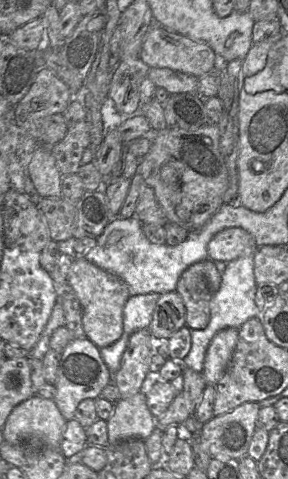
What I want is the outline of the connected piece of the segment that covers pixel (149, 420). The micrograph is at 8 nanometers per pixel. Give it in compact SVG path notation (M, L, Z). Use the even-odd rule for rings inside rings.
M146 389L128 398L120 398L107 420L108 444L129 439L148 438L156 428L156 418L146 404Z

